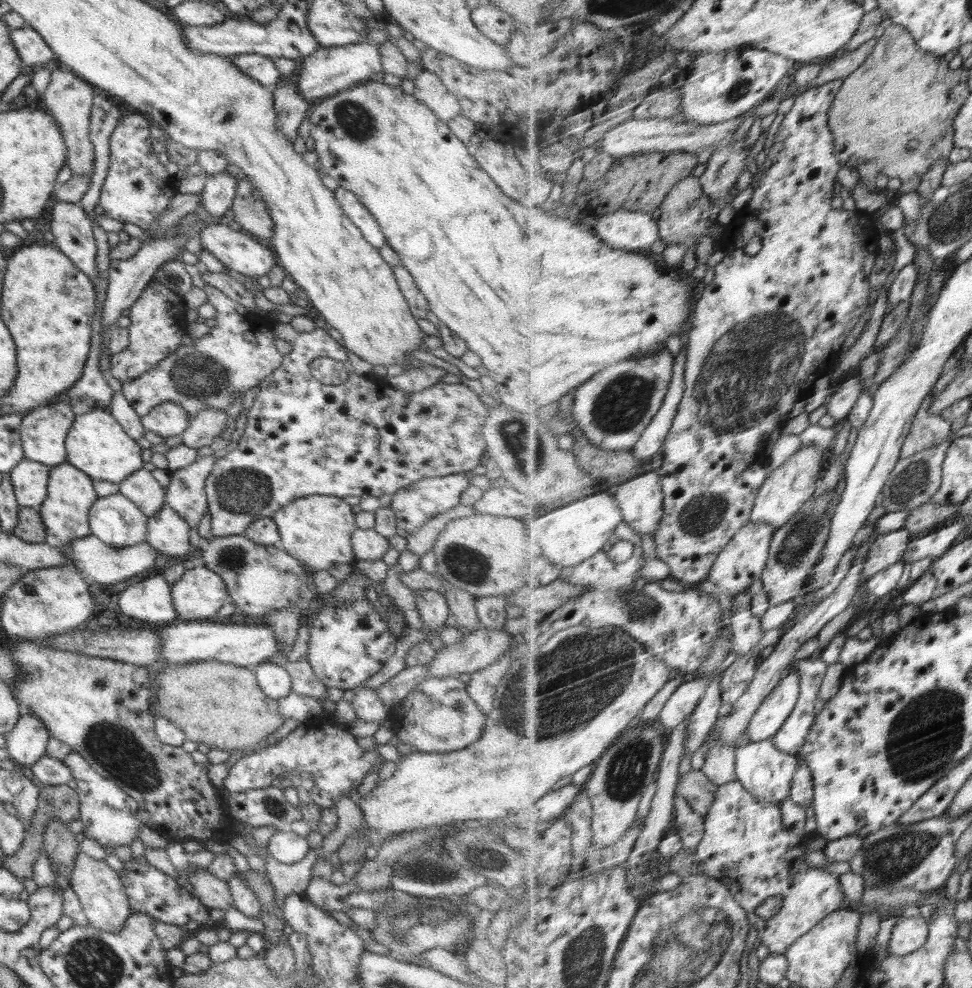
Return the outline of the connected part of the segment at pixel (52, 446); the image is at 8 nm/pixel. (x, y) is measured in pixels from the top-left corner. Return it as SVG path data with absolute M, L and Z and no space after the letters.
M52 402L48 405L34 407L24 415L21 422L21 439L26 459L55 467L65 462L67 452L65 440L69 428L74 422L75 414L69 404Z

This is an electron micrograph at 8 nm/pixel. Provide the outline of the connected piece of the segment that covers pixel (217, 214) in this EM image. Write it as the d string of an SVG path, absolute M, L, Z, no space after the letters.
M226 170L217 175L207 176L200 196L200 208L204 207L214 218L222 218L236 197L236 178L230 176L230 172Z

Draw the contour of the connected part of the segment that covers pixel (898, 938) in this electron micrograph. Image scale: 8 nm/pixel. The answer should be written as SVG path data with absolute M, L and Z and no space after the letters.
M922 915L901 918L892 933L889 951L892 955L906 956L920 950L930 936L930 923Z

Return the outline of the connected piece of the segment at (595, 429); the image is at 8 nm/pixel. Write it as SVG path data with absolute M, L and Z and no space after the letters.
M669 349L657 354L629 358L608 367L578 389L573 415L594 445L607 451L632 450L667 403L675 375L676 358Z

